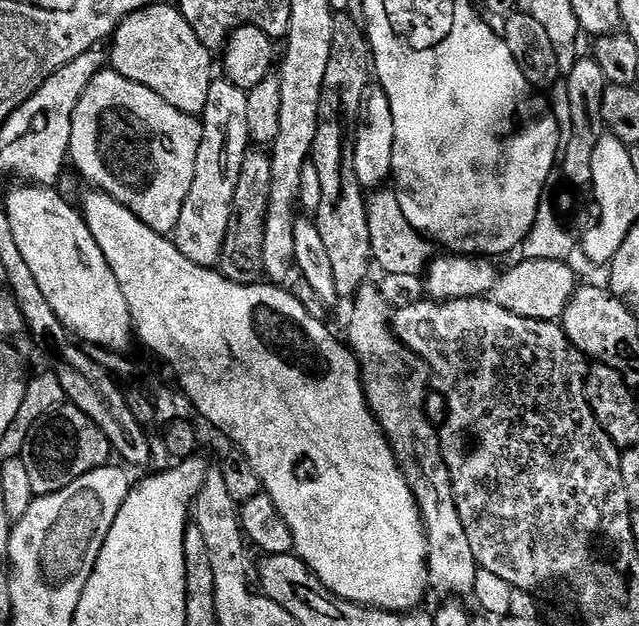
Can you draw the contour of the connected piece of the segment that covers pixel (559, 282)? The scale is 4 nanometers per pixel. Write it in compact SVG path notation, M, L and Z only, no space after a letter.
M519 260L516 266L500 273L495 279L495 287L490 292L490 299L505 312L513 312L513 316L525 316L529 320L554 322L562 319L569 300L577 289L575 274L570 270L567 262L557 260Z

